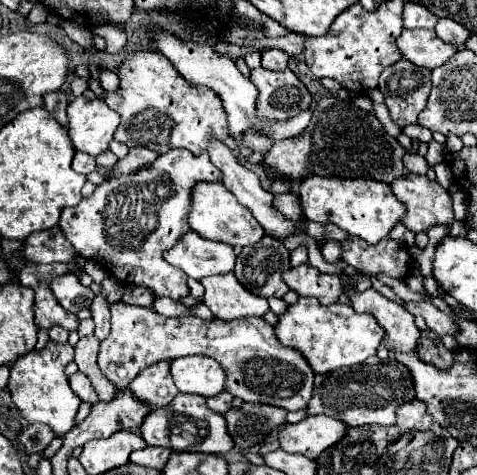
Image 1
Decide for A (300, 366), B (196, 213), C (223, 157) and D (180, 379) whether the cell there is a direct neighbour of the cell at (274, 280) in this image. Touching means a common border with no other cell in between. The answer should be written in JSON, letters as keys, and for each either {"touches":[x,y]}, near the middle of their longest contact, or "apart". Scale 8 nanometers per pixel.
{"A":"apart","B":{"touches":[254,244]},"C":{"touches":[274,237]},"D":"apart"}

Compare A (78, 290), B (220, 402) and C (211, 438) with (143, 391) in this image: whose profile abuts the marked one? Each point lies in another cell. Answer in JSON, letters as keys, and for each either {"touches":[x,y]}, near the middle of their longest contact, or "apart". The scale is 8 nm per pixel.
{"A":"apart","B":"apart","C":{"touches":[163,408]}}

